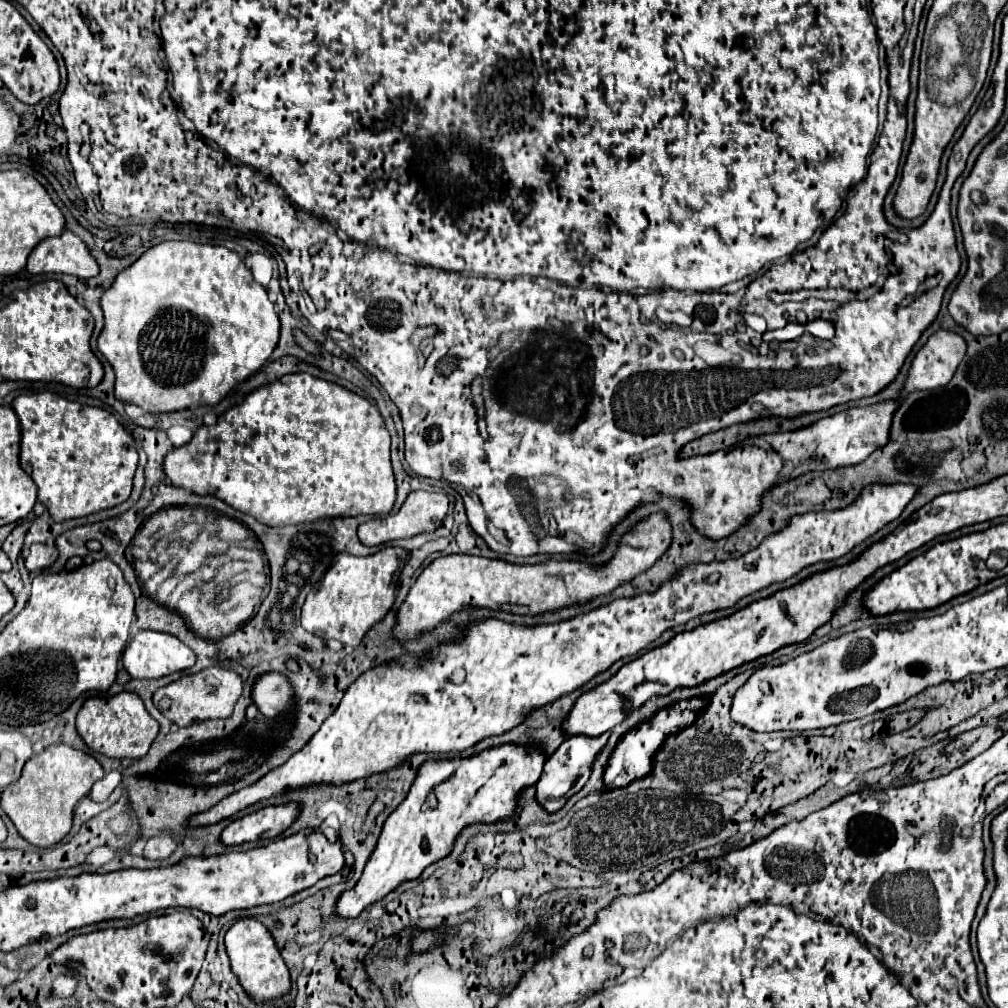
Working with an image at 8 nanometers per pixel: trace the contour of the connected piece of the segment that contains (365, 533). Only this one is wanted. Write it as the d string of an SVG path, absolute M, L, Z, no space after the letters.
M412 491L396 515L388 515L384 519L370 519L370 521L362 523L358 527L358 537L364 545L380 545L380 543L394 541L394 539L406 539L406 537L414 537L418 533L436 531L442 525L446 511L448 511L448 497L444 493Z

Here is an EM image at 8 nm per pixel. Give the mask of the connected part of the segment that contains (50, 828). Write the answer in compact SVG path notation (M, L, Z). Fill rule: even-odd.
M50 745L28 759L22 777L2 791L2 809L28 843L52 847L70 831L76 803L86 797L92 785L102 777L104 769L92 755L68 745Z

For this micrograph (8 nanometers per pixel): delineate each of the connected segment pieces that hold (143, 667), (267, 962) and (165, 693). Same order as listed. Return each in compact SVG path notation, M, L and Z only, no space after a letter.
M146 629L138 631L130 639L130 643L122 655L124 669L130 673L132 679L158 679L158 677L188 669L194 665L194 661L196 661L194 651L190 647L186 647L182 641L178 641L178 637L160 633L160 631L146 631Z
M240 919L236 921L228 933L226 933L226 951L230 957L230 967L232 973L238 977L242 989L246 995L256 1001L256 1003L266 1003L266 1001L276 1001L284 995L290 993L292 983L290 983L290 973L288 967L276 947L276 941L272 933L258 921L258 919Z
M208 667L200 673L184 675L178 681L160 687L154 693L154 703L172 723L176 723L178 727L188 727L198 721L230 717L240 695L242 695L242 679L234 671L222 667Z

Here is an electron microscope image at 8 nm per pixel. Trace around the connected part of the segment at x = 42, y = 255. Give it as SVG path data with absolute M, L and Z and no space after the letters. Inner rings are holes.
M72 231L40 241L30 253L26 269L30 273L68 273L80 279L98 275L98 263Z

